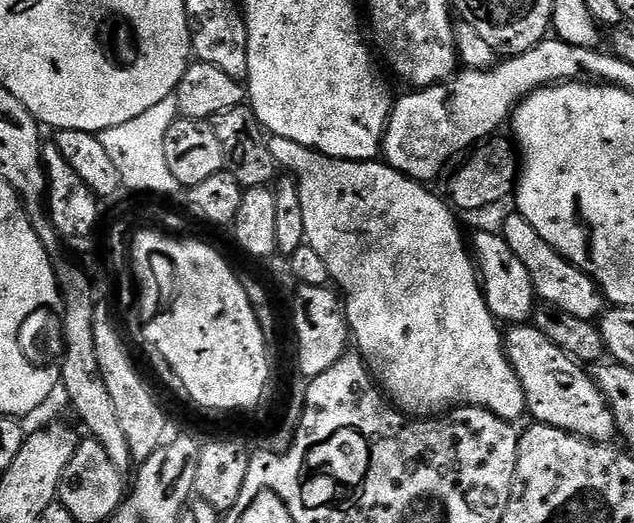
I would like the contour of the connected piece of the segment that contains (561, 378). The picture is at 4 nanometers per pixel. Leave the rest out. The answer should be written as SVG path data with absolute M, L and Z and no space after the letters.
M515 324L510 327L511 331L506 331L505 334L505 349L507 351L507 358L511 361L511 366L514 367L515 373L519 375L519 382L523 386L523 393L526 394L527 400L529 403L529 414L536 423L542 424L544 426L556 426L557 428L561 428L562 430L567 430L571 434L580 434L582 438L592 438L595 442L611 442L613 436L611 433L616 433L617 430L617 417L615 415L614 409L611 403L608 401L607 395L603 393L602 390L599 389L599 385L595 383L594 377L590 373L587 374L582 365L576 362L571 355L567 354L561 348L557 348L557 344L553 344L548 340L539 329L536 328L533 324Z

